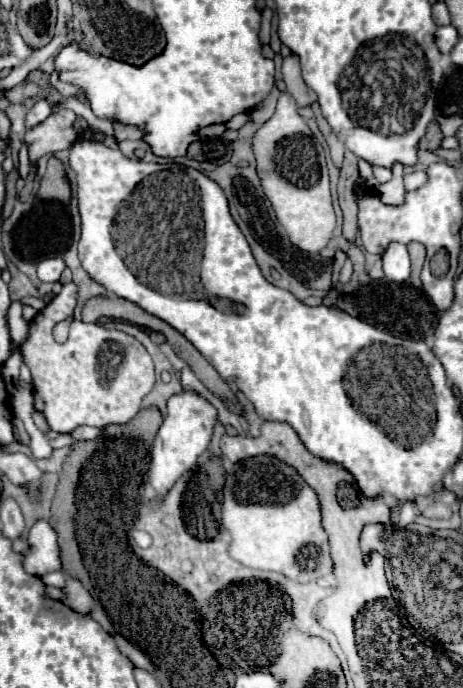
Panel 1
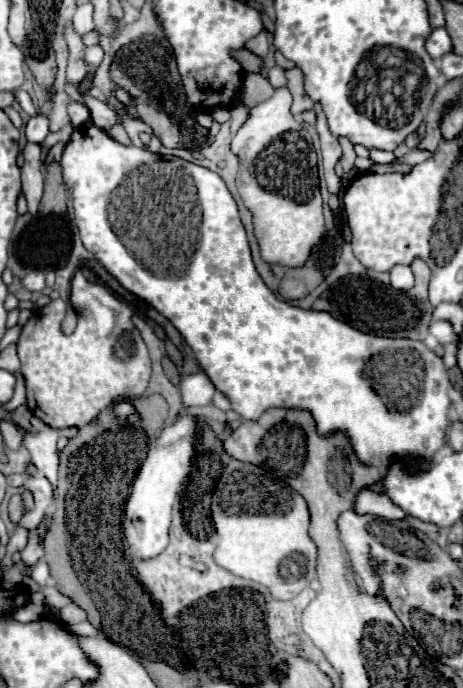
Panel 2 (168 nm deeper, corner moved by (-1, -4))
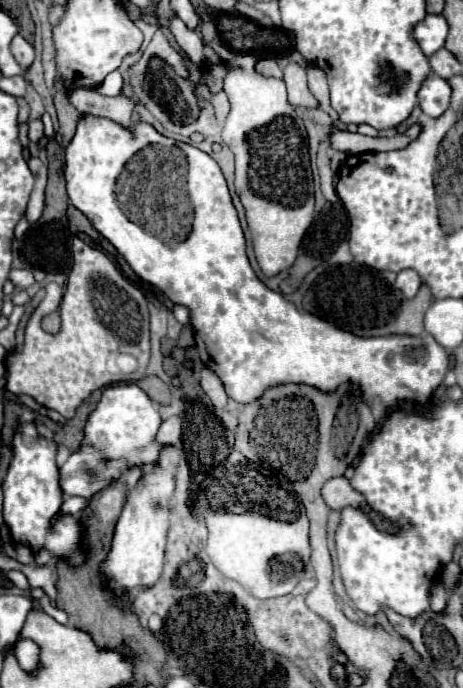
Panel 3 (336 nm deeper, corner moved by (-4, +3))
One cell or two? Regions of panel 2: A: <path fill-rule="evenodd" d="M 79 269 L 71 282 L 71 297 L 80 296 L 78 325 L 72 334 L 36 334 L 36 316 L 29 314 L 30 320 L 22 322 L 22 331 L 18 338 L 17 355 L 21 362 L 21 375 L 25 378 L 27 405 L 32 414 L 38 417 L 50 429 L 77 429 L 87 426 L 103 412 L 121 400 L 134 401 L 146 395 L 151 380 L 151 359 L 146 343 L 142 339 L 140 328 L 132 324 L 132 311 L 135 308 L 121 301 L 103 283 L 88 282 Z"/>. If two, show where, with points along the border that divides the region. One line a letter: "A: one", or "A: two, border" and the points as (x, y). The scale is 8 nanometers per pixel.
A: one

